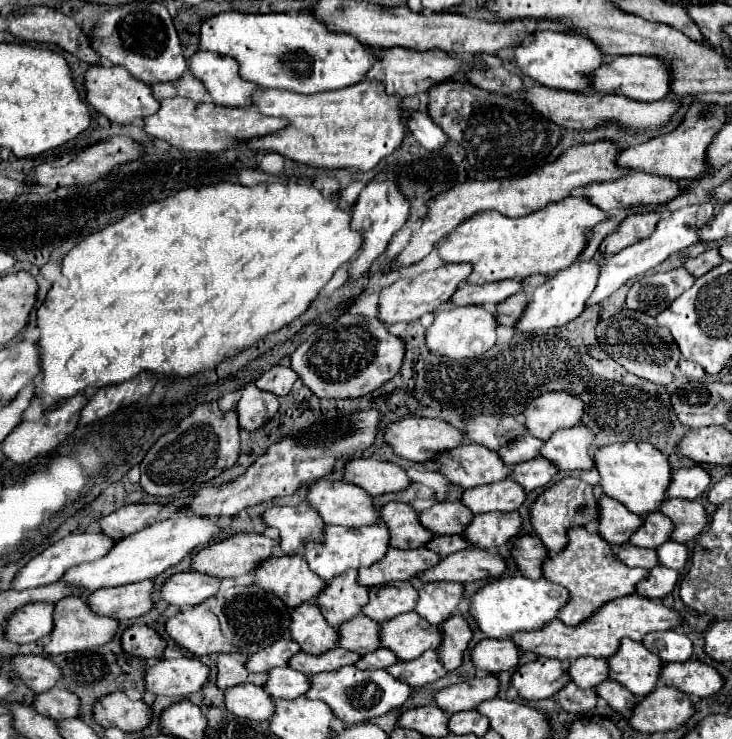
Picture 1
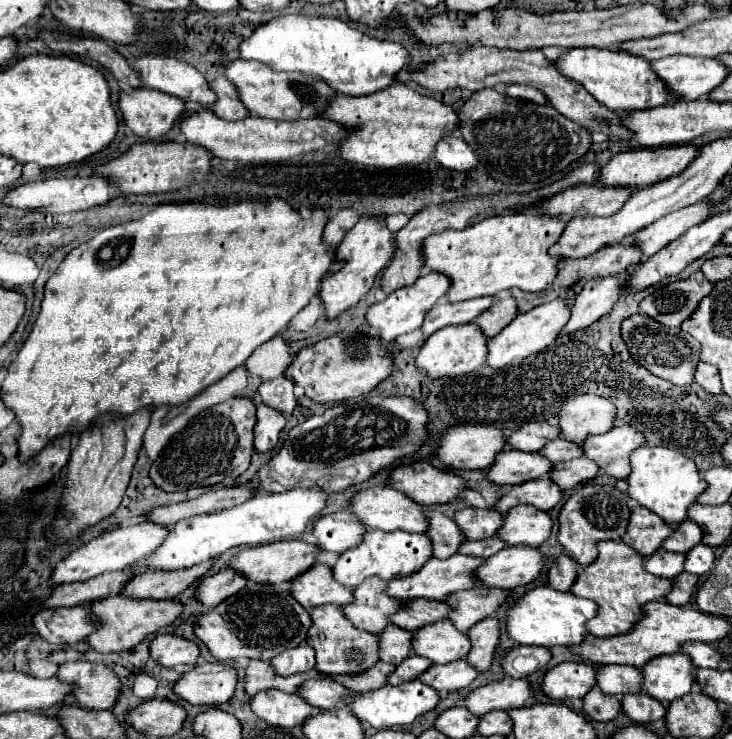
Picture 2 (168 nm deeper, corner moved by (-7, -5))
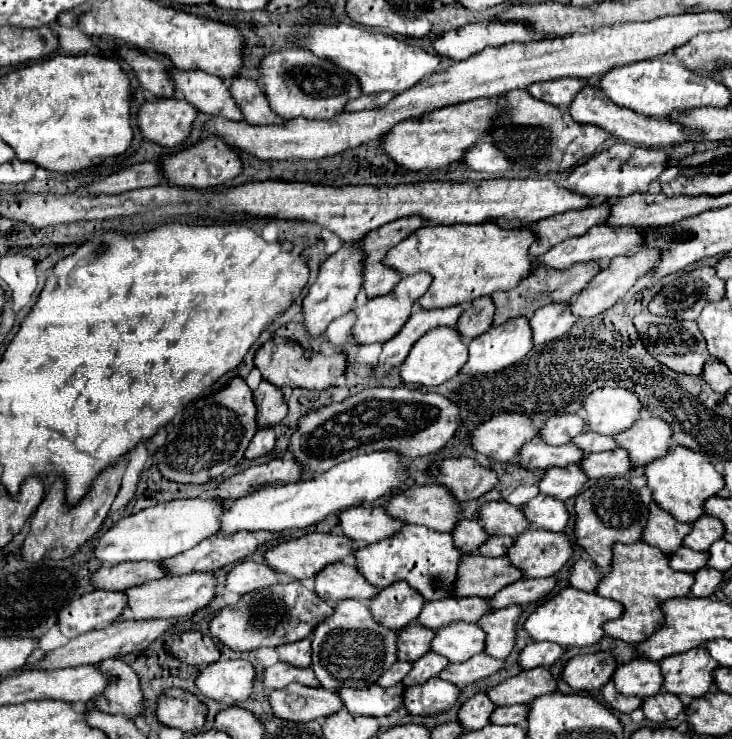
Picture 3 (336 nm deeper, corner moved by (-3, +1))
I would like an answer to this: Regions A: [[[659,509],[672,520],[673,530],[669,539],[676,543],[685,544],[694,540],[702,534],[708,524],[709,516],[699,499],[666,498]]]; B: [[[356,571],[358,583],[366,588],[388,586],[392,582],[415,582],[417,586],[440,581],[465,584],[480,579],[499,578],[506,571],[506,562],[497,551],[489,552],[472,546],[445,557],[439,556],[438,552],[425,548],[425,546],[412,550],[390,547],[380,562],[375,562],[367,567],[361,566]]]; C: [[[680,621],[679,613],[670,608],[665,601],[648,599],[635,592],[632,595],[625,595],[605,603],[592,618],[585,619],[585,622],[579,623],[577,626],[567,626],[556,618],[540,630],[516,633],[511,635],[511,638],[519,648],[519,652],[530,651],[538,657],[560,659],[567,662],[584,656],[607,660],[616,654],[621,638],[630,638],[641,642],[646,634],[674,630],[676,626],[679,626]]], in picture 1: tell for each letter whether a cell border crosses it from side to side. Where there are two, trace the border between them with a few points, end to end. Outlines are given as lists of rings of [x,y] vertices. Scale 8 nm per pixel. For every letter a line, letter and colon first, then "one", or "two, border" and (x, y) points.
A: one
B: two, border (442, 557), (438, 562), (426, 569), (415, 581)
C: one

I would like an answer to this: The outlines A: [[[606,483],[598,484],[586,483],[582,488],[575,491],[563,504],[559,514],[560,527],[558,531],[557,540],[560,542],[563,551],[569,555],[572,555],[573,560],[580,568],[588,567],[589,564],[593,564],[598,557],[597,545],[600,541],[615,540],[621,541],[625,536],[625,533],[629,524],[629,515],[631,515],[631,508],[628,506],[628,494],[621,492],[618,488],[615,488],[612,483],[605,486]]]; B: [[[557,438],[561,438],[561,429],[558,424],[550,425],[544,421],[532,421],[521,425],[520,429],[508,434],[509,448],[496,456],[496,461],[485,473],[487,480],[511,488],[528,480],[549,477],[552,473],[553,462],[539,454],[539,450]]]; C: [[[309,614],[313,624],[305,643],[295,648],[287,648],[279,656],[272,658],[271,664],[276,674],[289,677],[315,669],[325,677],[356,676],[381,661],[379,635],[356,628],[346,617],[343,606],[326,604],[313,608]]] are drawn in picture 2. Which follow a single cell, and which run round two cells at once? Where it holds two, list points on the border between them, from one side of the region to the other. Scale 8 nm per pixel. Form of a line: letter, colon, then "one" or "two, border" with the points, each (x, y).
A: one
B: two, border (509, 448), (524, 451), (538, 452)
C: two, border (305, 643), (312, 648), (315, 657), (315, 668)

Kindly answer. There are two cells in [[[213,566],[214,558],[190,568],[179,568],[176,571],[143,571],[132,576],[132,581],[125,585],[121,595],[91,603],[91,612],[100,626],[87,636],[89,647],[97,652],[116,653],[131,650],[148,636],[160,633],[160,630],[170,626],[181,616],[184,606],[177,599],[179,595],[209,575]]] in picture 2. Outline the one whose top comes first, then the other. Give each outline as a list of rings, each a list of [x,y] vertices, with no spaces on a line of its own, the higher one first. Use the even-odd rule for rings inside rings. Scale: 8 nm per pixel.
[[[214,558],[176,571],[143,571],[139,575],[132,576],[132,581],[125,585],[121,595],[153,600],[178,598],[192,584],[209,575],[213,566]]]
[[[117,595],[103,598],[91,603],[91,612],[99,622],[99,628],[87,636],[89,647],[97,652],[116,653],[131,650],[148,636],[160,633],[178,619],[184,606],[177,598],[168,600],[137,599],[130,596]]]

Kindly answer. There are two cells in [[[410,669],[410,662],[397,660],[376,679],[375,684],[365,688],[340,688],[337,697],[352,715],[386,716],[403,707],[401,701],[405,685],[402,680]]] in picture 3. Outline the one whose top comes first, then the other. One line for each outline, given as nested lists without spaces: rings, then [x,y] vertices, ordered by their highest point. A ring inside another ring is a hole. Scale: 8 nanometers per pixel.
[[[397,660],[397,662],[392,663],[392,666],[389,666],[388,670],[383,672],[382,675],[376,679],[376,684],[381,688],[401,684],[404,675],[408,674],[410,669],[412,669],[410,662]]]
[[[403,683],[381,688],[377,684],[365,688],[340,688],[337,697],[340,697],[343,708],[346,708],[352,715],[379,717],[386,716],[392,711],[398,711],[401,705]]]

